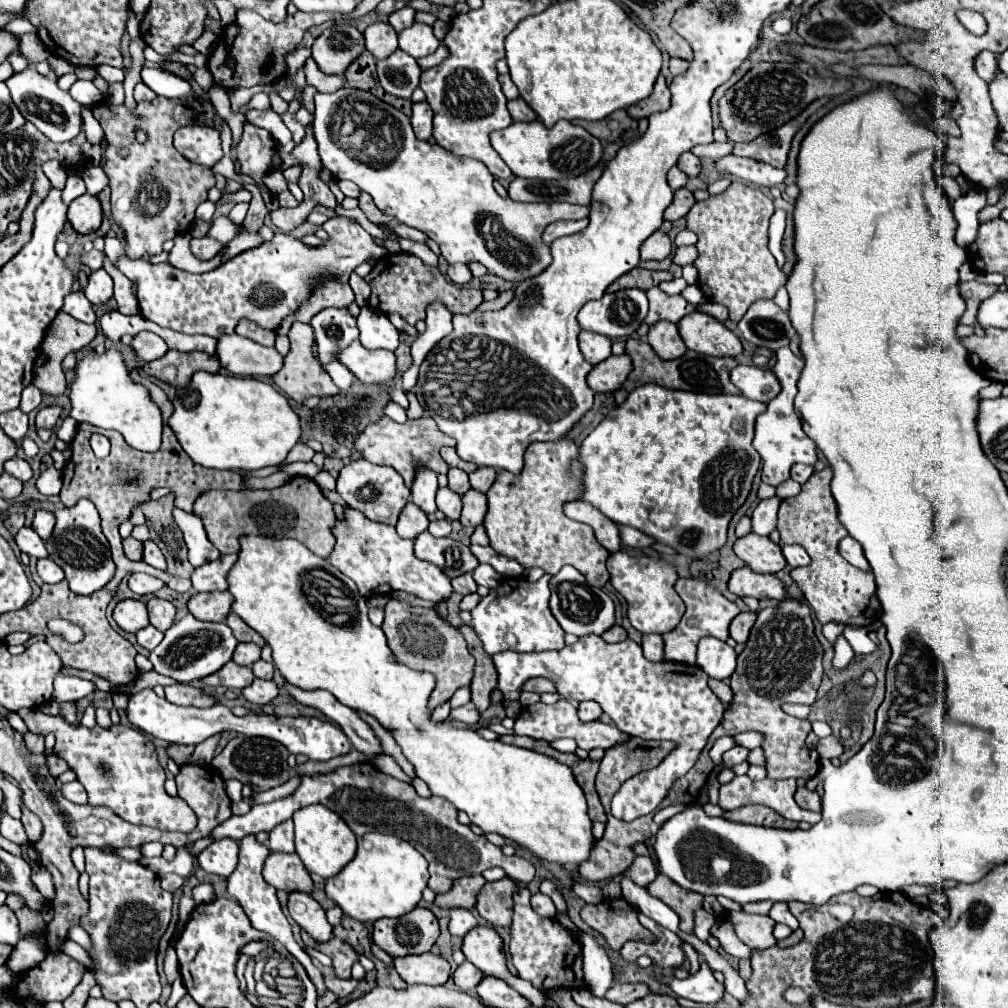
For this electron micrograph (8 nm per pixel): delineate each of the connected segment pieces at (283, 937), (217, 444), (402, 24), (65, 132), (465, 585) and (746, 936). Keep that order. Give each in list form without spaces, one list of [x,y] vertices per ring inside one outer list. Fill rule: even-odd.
[[[246,835],[246,837],[240,841],[238,867],[236,867],[234,873],[228,877],[228,895],[230,895],[232,899],[236,899],[236,901],[242,905],[242,909],[246,911],[246,915],[250,917],[250,923],[254,923],[254,927],[258,927],[260,931],[266,931],[266,933],[270,933],[274,939],[278,939],[278,941],[304,965],[306,973],[310,975],[310,979],[314,981],[314,985],[316,985],[316,989],[318,989],[318,995],[322,995],[324,989],[326,989],[326,985],[324,985],[324,979],[322,979],[320,969],[314,967],[314,963],[312,963],[312,959],[306,955],[306,951],[302,951],[302,947],[296,943],[296,939],[294,939],[294,935],[292,935],[292,927],[290,927],[288,919],[286,919],[286,915],[284,915],[284,911],[282,911],[282,907],[280,907],[278,897],[276,897],[276,889],[270,887],[270,885],[264,881],[264,877],[262,877],[262,867],[264,867],[264,861],[266,861],[268,855],[270,855],[268,847],[262,845],[262,843],[256,839],[256,835]]]
[[[206,371],[194,373],[190,385],[186,389],[178,389],[178,395],[174,399],[174,413],[168,423],[192,461],[210,469],[254,471],[270,465],[280,465],[286,461],[290,449],[300,441],[302,435],[300,417],[288,405],[286,397],[278,393],[272,385],[254,377],[234,377]]]
[[[402,7],[402,9],[394,11],[388,17],[388,23],[394,27],[396,33],[400,33],[402,29],[406,29],[406,27],[410,27],[414,23],[414,9],[412,7]]]
[[[28,67],[20,73],[14,73],[6,81],[6,85],[12,93],[12,101],[16,103],[16,107],[24,115],[24,119],[34,123],[46,137],[50,137],[54,141],[70,141],[80,133],[80,125],[82,125],[80,103],[74,101],[68,91],[62,91],[56,85],[54,77],[44,77],[34,67]],[[64,119],[66,119],[65,122]]]
[[[468,573],[468,575],[454,577],[454,579],[452,579],[452,587],[454,587],[456,593],[468,595],[468,593],[474,593],[474,591],[476,591],[476,581],[474,581],[472,573]]]
[[[724,911],[724,919],[732,923],[734,933],[752,949],[768,949],[776,945],[772,929],[776,921],[768,915],[750,915],[744,911]]]

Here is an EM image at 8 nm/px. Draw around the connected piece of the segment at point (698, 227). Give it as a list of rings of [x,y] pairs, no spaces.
[[[732,181],[724,193],[696,203],[684,217],[686,229],[698,235],[698,259],[694,261],[700,273],[698,285],[706,299],[724,305],[736,323],[756,299],[772,299],[786,283],[784,271],[768,251],[768,219],[772,213],[774,203],[768,195]]]

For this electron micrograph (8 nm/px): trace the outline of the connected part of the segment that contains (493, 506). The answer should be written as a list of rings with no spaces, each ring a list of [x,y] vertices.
[[[570,439],[558,443],[530,443],[524,451],[524,469],[518,475],[498,471],[488,495],[488,513],[484,527],[490,539],[490,547],[510,559],[516,559],[522,567],[540,567],[546,573],[556,575],[564,565],[574,565],[592,587],[604,587],[610,581],[606,561],[608,549],[602,547],[590,525],[572,521],[564,515],[562,505],[576,499],[580,463],[576,461],[578,447]]]

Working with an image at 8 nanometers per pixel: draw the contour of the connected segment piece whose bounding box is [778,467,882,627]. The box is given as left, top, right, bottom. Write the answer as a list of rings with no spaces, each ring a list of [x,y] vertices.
[[[826,467],[824,471],[816,471],[808,483],[802,485],[802,491],[796,497],[784,499],[778,511],[778,531],[782,543],[798,543],[802,545],[808,555],[812,557],[812,563],[808,567],[792,569],[790,577],[796,581],[800,591],[804,593],[804,599],[808,601],[810,609],[814,611],[816,619],[820,623],[836,621],[844,625],[868,625],[876,621],[882,613],[878,599],[874,597],[876,585],[871,568],[864,571],[850,565],[840,553],[838,543],[848,535],[848,531],[838,521],[838,507],[830,493],[830,481],[832,481],[832,469]]]

